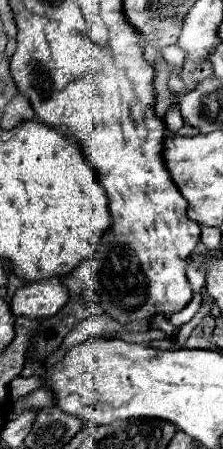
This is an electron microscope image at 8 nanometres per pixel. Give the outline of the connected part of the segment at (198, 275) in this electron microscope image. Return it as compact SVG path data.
M189 265L187 267L187 281L191 284L193 293L199 293L205 283L205 273L201 269L197 269L195 265Z

